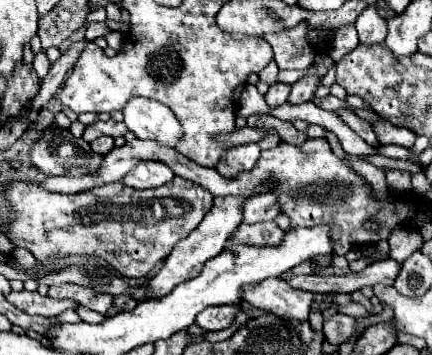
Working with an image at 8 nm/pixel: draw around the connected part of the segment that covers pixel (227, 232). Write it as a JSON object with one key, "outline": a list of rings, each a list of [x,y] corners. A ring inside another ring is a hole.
{"outline":[[[215,197],[211,211],[205,215],[203,223],[199,223],[199,227],[195,231],[191,231],[191,235],[187,239],[183,239],[183,243],[177,243],[171,251],[171,255],[165,259],[163,267],[157,271],[157,275],[151,277],[149,287],[153,291],[153,299],[163,297],[165,293],[169,293],[173,287],[177,287],[179,283],[199,275],[199,271],[203,269],[205,261],[219,255],[225,249],[227,239],[231,239],[231,235],[235,233],[235,229],[241,225],[243,221],[243,203],[247,201],[247,197]]]}

